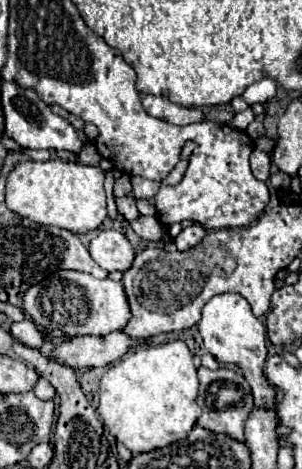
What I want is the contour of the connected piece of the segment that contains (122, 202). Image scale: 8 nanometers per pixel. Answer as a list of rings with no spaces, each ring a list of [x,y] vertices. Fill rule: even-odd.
[[[132,195],[116,197],[116,207],[128,221],[132,221],[132,219],[136,219],[140,215],[138,209],[136,209],[136,197],[132,197]]]

